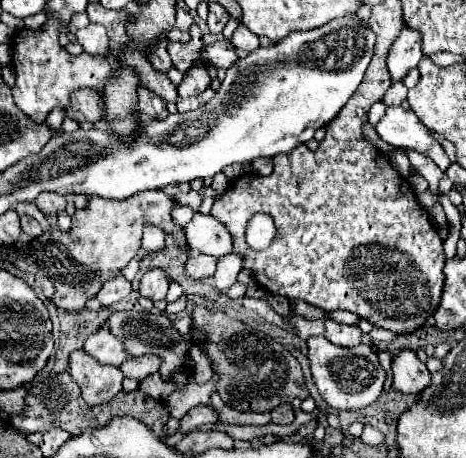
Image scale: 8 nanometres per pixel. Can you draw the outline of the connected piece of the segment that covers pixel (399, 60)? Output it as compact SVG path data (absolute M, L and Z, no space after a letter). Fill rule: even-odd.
M405 27L401 31L401 35L395 39L393 49L389 51L389 57L387 57L387 69L389 69L391 81L393 83L403 81L407 71L413 69L421 57L423 57L423 53L421 53L419 33Z

